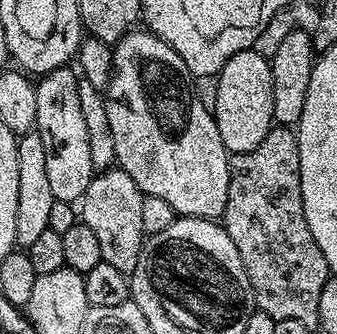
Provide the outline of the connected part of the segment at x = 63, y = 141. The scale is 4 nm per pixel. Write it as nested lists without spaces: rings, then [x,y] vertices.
[[[70,66],[58,67],[35,83],[37,117],[34,130],[45,141],[45,170],[56,203],[78,204],[85,189],[89,189],[95,166],[89,158],[89,129],[85,129],[85,113],[81,113],[81,100],[77,97],[81,79]]]

